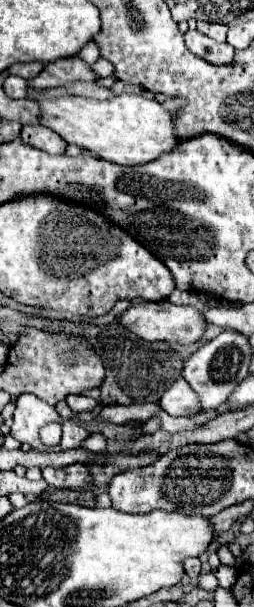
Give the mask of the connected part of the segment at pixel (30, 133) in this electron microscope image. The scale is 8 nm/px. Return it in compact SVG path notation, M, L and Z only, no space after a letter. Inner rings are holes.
M26 125L22 127L22 141L28 145L34 145L38 149L44 149L48 153L64 153L66 143L62 141L62 137L58 137L52 129L44 127L44 125Z

